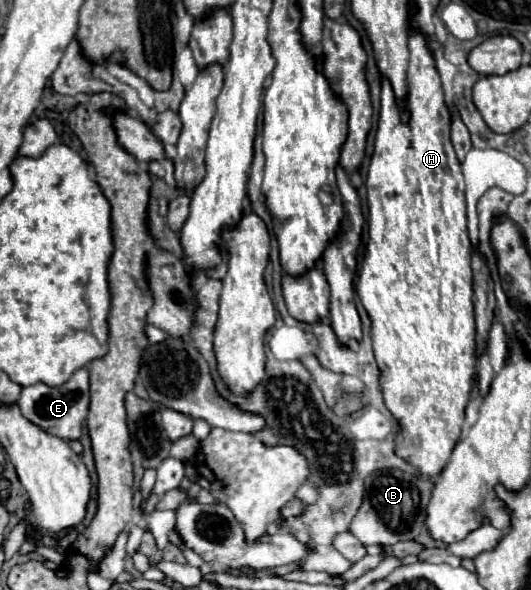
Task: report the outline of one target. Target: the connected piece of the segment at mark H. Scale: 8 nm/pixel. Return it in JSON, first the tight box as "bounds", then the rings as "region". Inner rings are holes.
{"bounds":[357,31,477,477],"region":[[[415,31],[409,33],[409,51],[409,123],[399,119],[389,81],[383,79],[381,83],[381,113],[375,135],[375,153],[365,183],[369,201],[369,243],[359,273],[357,295],[371,319],[373,353],[379,367],[383,401],[399,423],[395,453],[411,463],[423,477],[435,477],[445,467],[461,435],[477,365],[471,273],[473,245],[467,241],[465,181],[449,139],[451,113],[445,103],[435,59],[425,47],[423,35]]]}

